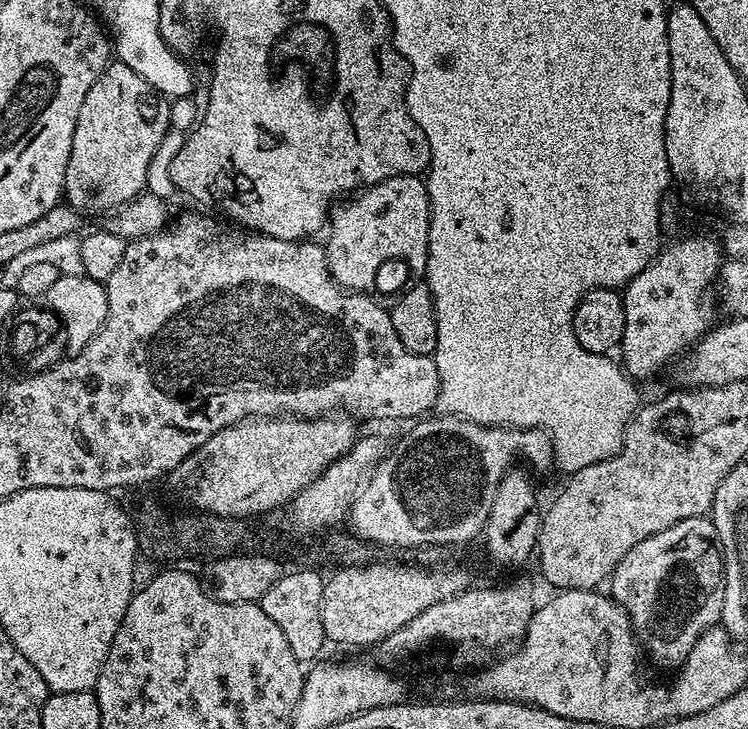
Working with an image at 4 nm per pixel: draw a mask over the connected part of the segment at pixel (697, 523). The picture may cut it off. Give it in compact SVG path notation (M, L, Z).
M708 516L686 518L682 522L674 522L674 526L666 530L658 530L658 534L650 534L650 538L642 538L642 542L638 542L638 546L634 546L622 562L618 562L610 577L610 595L628 612L639 643L646 649L647 655L649 652L658 663L668 668L675 669L683 664L701 634L707 628L720 624L725 549L720 548L720 532L711 522Z

